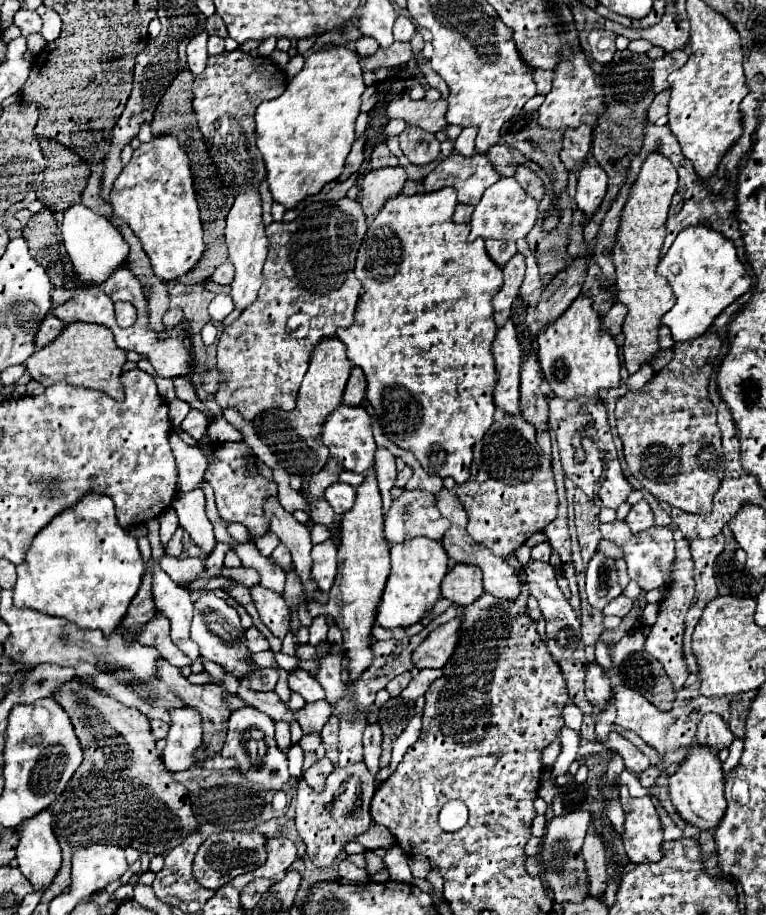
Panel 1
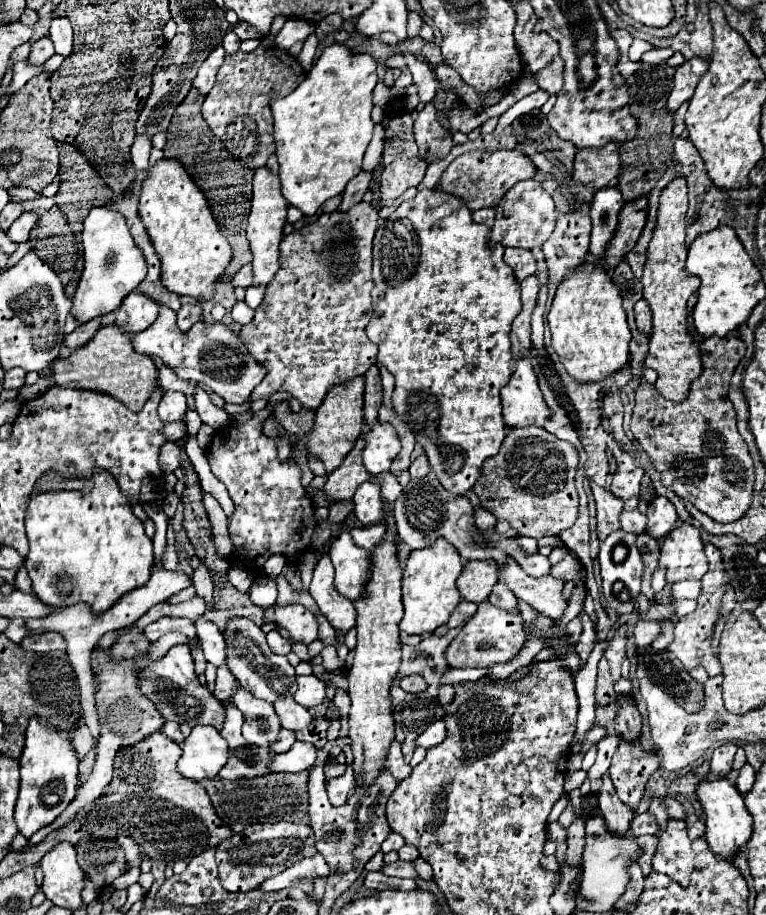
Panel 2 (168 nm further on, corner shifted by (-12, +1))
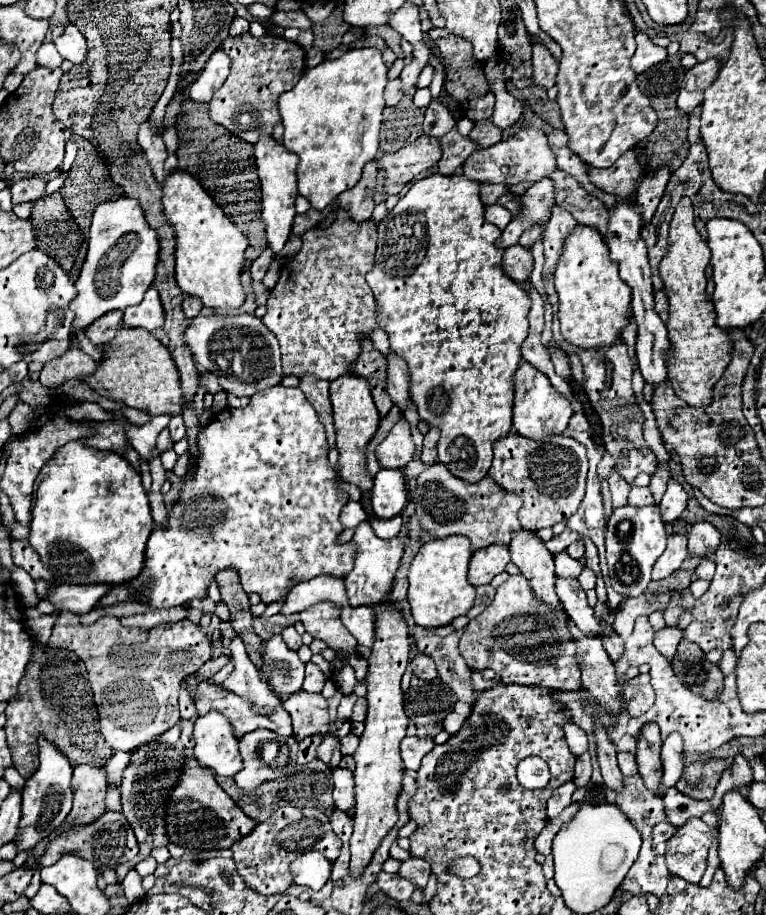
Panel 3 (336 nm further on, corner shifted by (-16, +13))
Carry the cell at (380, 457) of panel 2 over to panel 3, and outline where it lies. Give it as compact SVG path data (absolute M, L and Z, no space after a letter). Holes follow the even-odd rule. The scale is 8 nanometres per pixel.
M400 419L390 435L376 447L376 459L384 469L402 469L416 455L416 445L406 419Z

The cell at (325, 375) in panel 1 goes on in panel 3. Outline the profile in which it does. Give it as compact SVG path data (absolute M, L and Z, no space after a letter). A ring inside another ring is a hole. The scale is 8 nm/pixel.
M344 375L330 383L330 399L334 407L334 427L336 427L336 447L340 449L340 467L338 473L342 481L358 485L362 491L370 491L374 485L374 479L368 475L366 469L366 447L372 441L378 425L380 415L378 409L370 397L370 385L364 383L364 379L356 375Z

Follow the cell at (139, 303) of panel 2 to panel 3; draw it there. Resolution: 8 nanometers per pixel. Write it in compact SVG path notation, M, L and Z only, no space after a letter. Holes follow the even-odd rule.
M156 287L146 291L140 305L124 309L124 325L142 327L146 331L154 331L164 325L164 309L162 309L162 301L158 297Z

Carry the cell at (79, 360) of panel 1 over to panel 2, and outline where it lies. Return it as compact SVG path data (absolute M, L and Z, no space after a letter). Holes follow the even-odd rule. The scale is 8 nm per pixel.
M100 327L94 337L78 347L70 357L52 361L52 377L58 387L104 391L126 403L132 411L138 411L156 387L156 369L156 363L148 355L140 355L132 349L128 337L118 327Z

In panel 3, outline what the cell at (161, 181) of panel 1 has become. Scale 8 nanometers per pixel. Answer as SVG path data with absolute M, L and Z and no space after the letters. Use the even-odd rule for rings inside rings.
M174 171L172 175L166 177L162 191L164 191L164 197L162 197L164 215L176 231L176 281L180 289L190 297L198 297L204 303L204 307L240 309L246 301L246 291L242 289L242 283L240 283L242 267L246 261L244 253L250 247L246 235L224 215L224 211L212 201L212 197L202 189L202 185L192 175Z

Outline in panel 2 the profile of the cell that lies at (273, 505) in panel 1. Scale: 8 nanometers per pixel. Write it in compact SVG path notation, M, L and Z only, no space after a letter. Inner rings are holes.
M322 555L316 563L314 575L312 575L312 585L310 585L310 595L318 603L320 611L326 615L330 625L336 631L348 631L354 627L356 611L350 599L340 597L334 589L334 565L328 555Z

